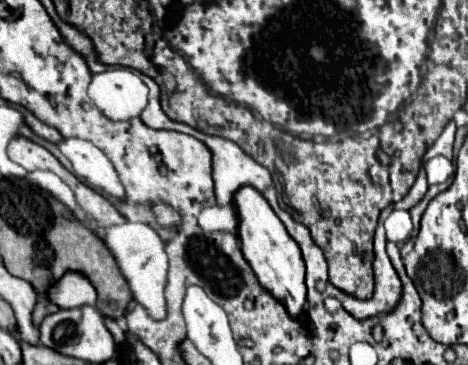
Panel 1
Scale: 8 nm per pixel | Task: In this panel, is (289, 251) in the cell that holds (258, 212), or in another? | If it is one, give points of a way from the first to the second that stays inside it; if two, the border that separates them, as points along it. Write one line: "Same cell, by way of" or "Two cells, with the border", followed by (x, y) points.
Same cell, by way of (272, 232)

